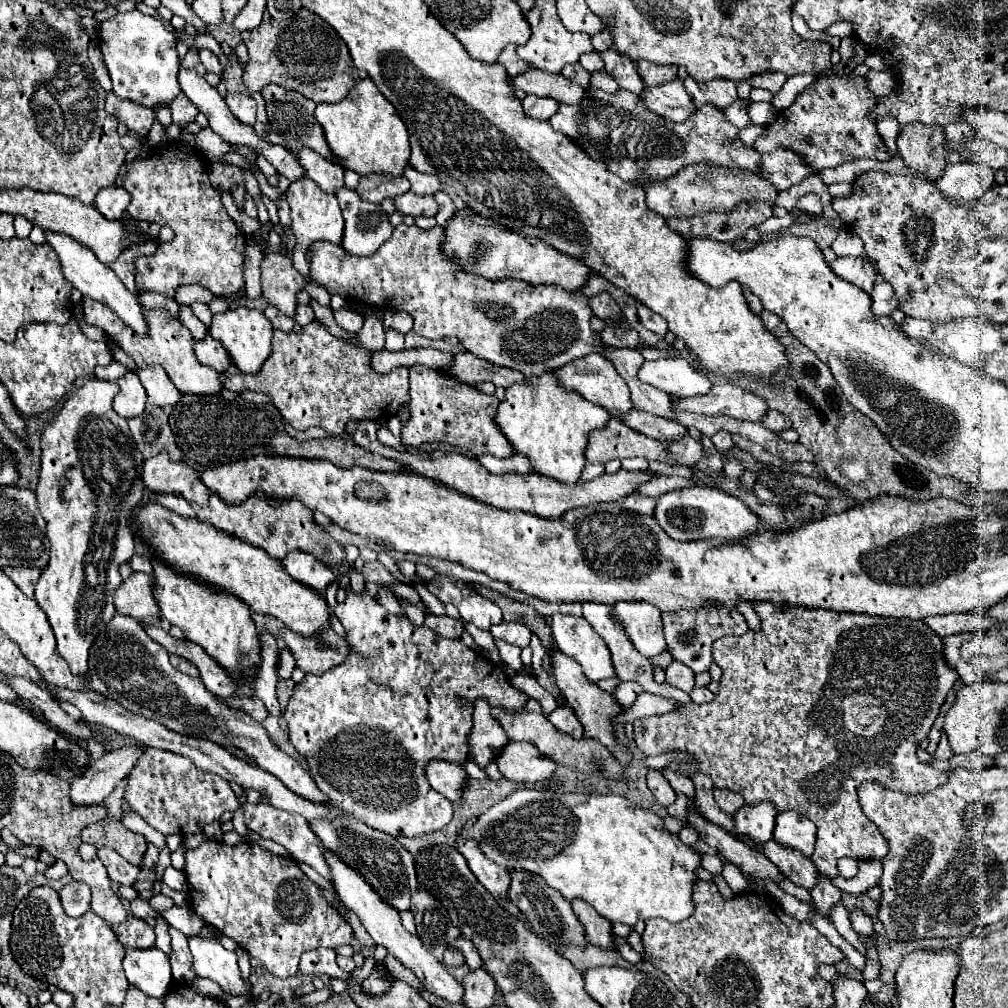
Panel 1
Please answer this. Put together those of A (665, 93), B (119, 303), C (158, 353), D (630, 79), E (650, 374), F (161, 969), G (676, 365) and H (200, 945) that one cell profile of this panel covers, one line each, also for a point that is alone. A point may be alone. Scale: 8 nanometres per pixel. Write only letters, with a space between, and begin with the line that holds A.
A
B
C
D
E G
F
H

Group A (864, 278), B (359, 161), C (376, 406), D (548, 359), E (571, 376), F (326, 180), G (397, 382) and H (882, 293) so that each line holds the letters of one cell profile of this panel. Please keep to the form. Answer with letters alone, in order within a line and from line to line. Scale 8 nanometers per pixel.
A
B
C G
D
E
F
H

